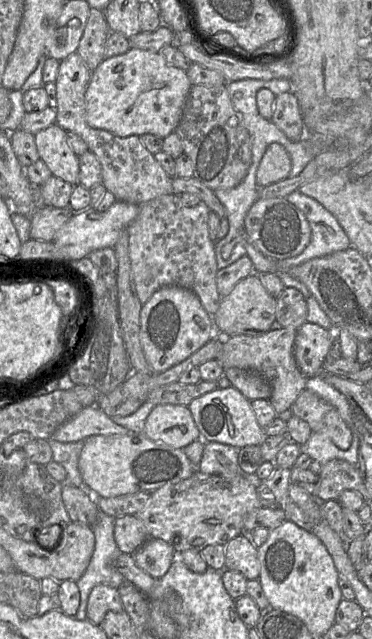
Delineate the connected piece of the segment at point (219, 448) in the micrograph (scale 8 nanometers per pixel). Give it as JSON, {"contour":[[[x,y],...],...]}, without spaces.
{"contour":[[[204,442],[198,470],[204,474],[218,475],[226,479],[232,479],[235,475],[248,475],[238,464],[240,449],[218,442]]]}

